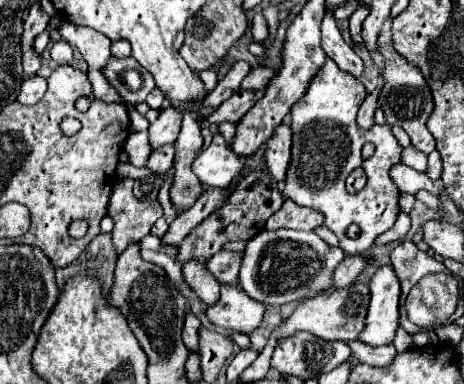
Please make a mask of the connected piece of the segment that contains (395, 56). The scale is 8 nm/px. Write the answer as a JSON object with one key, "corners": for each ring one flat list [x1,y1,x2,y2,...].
{"corners":[[385,45,379,49,381,55,385,57,385,69,383,69,383,89,379,93,379,107,385,113,385,119,389,125,399,125,403,127,409,137,411,143,423,151,423,153,431,153,435,149,435,139,427,129,427,119,433,111,433,97,431,97,431,89,427,85,427,81,423,79,423,75,419,73,419,69,411,67,411,63,407,63,405,57,401,57,393,45]]}

